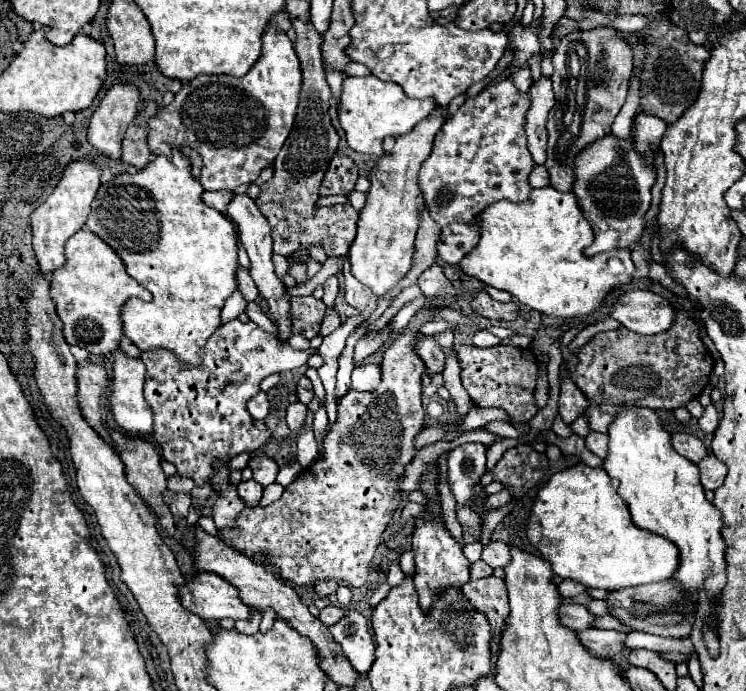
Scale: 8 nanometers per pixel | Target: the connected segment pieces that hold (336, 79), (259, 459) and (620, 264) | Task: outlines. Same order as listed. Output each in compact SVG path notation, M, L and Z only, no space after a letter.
M325 69L325 71L327 71L327 83L329 83L329 87L331 87L331 93L333 93L335 101L339 103L339 99L341 99L343 75L341 75L341 73L337 73L337 71L333 71L333 69Z
M255 453L253 459L249 461L249 467L253 469L253 479L263 487L267 487L269 483L275 483L279 473L279 465L265 453Z
M553 187L533 189L527 201L493 203L477 215L479 219L481 239L461 261L461 269L491 287L509 291L535 311L585 323L605 307L613 291L633 285L631 249L611 249L593 257L583 253L595 235L575 193L561 193Z

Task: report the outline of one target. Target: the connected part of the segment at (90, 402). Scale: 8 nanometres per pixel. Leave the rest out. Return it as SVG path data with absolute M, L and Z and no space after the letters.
M79 365L77 371L77 385L79 385L79 405L83 409L85 419L95 427L95 431L115 447L109 429L101 421L101 397L109 387L109 377L99 365Z

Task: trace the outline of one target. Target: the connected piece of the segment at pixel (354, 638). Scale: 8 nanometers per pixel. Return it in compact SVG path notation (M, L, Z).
M347 609L345 617L341 617L335 625L329 627L333 639L341 645L345 657L359 673L367 673L375 659L375 645L369 635L367 619L355 611Z

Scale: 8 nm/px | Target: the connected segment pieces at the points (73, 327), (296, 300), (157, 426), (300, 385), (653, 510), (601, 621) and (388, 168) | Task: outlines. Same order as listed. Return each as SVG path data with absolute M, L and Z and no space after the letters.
M81 229L65 245L67 263L51 279L51 299L57 305L57 315L63 321L63 335L69 345L79 345L93 355L109 355L119 349L123 337L121 309L133 297L151 301L153 295L145 291L129 273L123 259L93 231Z
M291 297L291 329L305 339L313 339L319 333L323 321L323 301L309 297Z
M231 319L227 323L221 323L221 327L209 337L209 343L205 345L205 351L201 351L203 361L201 365L191 365L179 361L179 357L173 351L167 349L151 349L141 351L139 359L147 367L147 381L145 381L145 399L149 401L155 423L153 423L153 437L159 443L165 461L173 463L177 467L177 473L183 477L189 477L195 481L195 485L203 487L211 483L211 477L217 471L217 463L229 463L229 459L237 457L239 453L255 453L261 449L267 439L271 437L271 429L261 427L249 411L247 401L255 397L261 391L261 381L277 371L293 371L301 365L305 365L307 357L315 351L297 351L289 345L283 345L273 335L259 329L253 321L241 323L239 319Z
M307 375L299 377L299 381L297 381L297 397L299 397L299 401L301 401L301 403L305 403L305 405L315 397L315 395L313 395L311 379L309 379Z
M641 405L621 407L613 423L609 425L609 451L601 467L611 477L617 477L621 481L619 495L627 501L633 523L641 529L647 529L671 539L679 547L681 565L673 575L673 579L687 591L705 589L709 595L717 595L717 591L721 591L721 583L725 583L725 543L721 539L723 517L705 499L703 485L699 483L699 467L689 459L681 457L673 449L671 435L663 429L663 419L657 415L657 411Z
M611 615L597 616L593 622L593 627L605 630L613 629L623 633L631 633L631 631L633 631L633 629L629 629L627 625L623 625L617 617Z
M437 107L429 119L423 119L409 135L385 139L385 151L389 155L379 159L371 171L371 189L367 193L367 203L359 213L357 237L349 249L351 275L367 285L377 299L385 297L395 285L399 285L413 267L415 257L415 235L419 229L417 211L423 207L423 193L419 187L417 173L423 161L429 157L433 139L443 125L445 107Z

